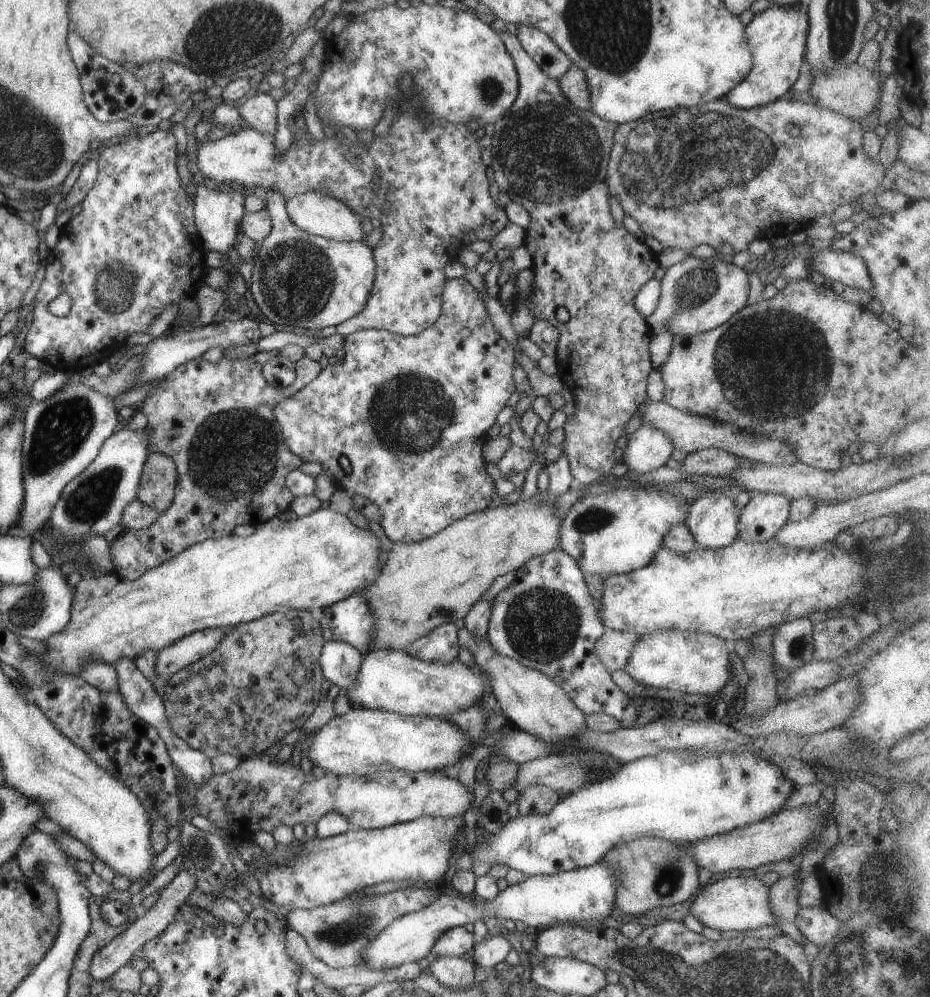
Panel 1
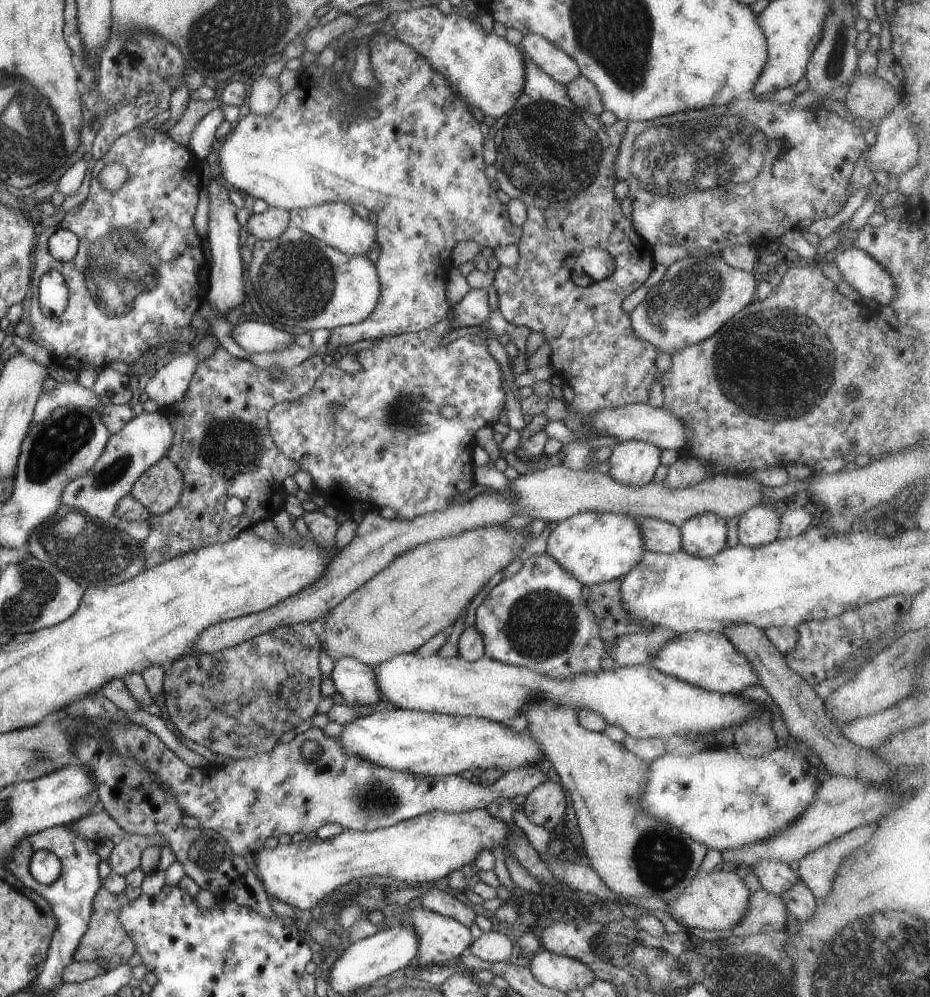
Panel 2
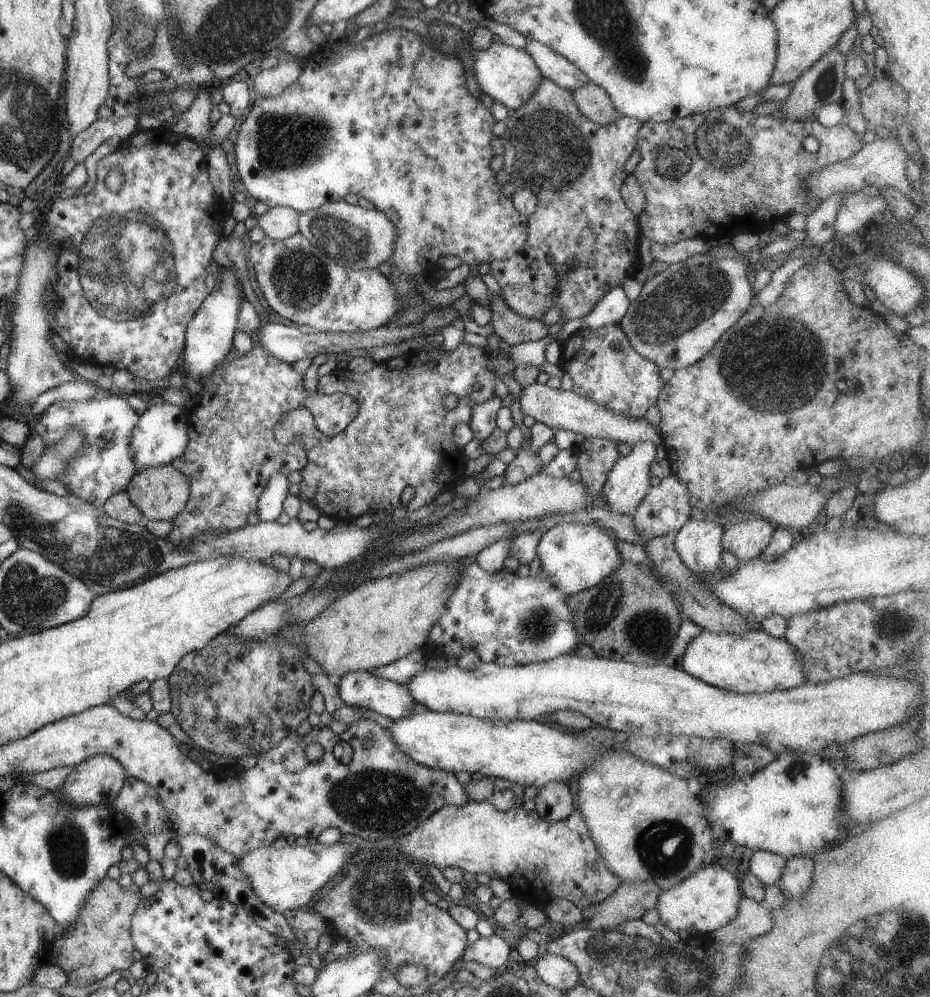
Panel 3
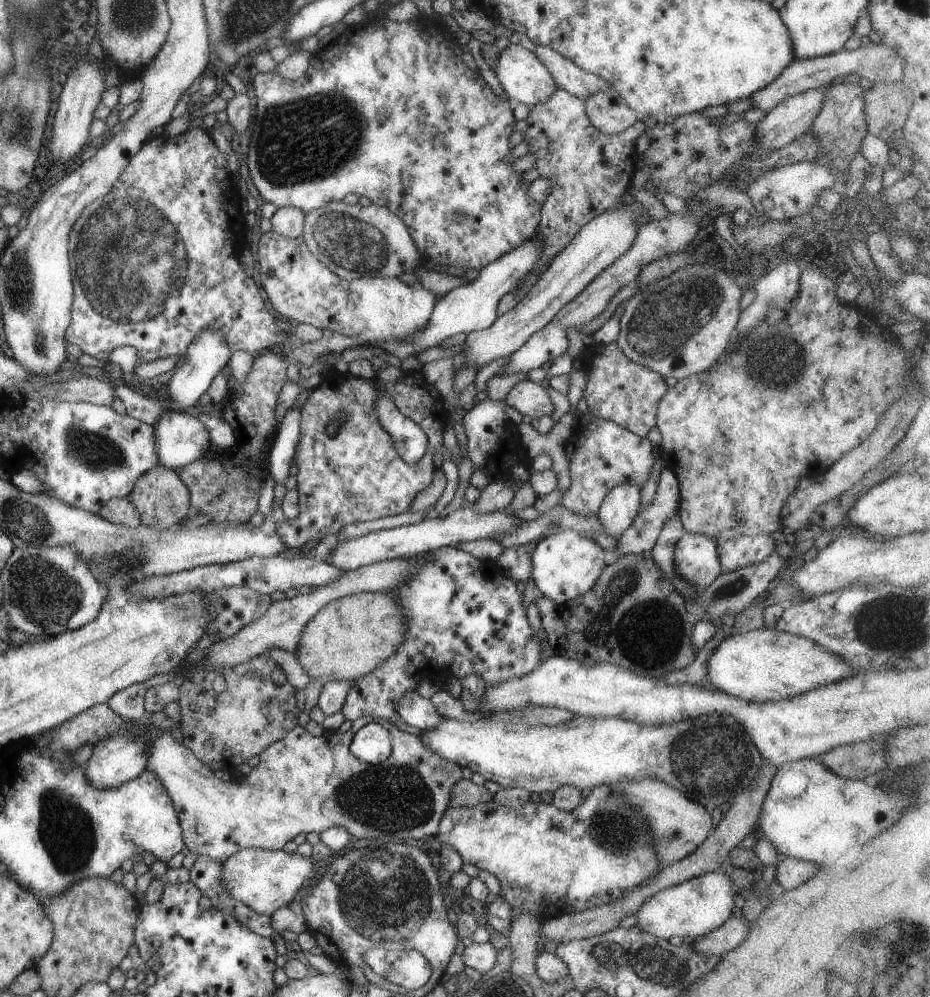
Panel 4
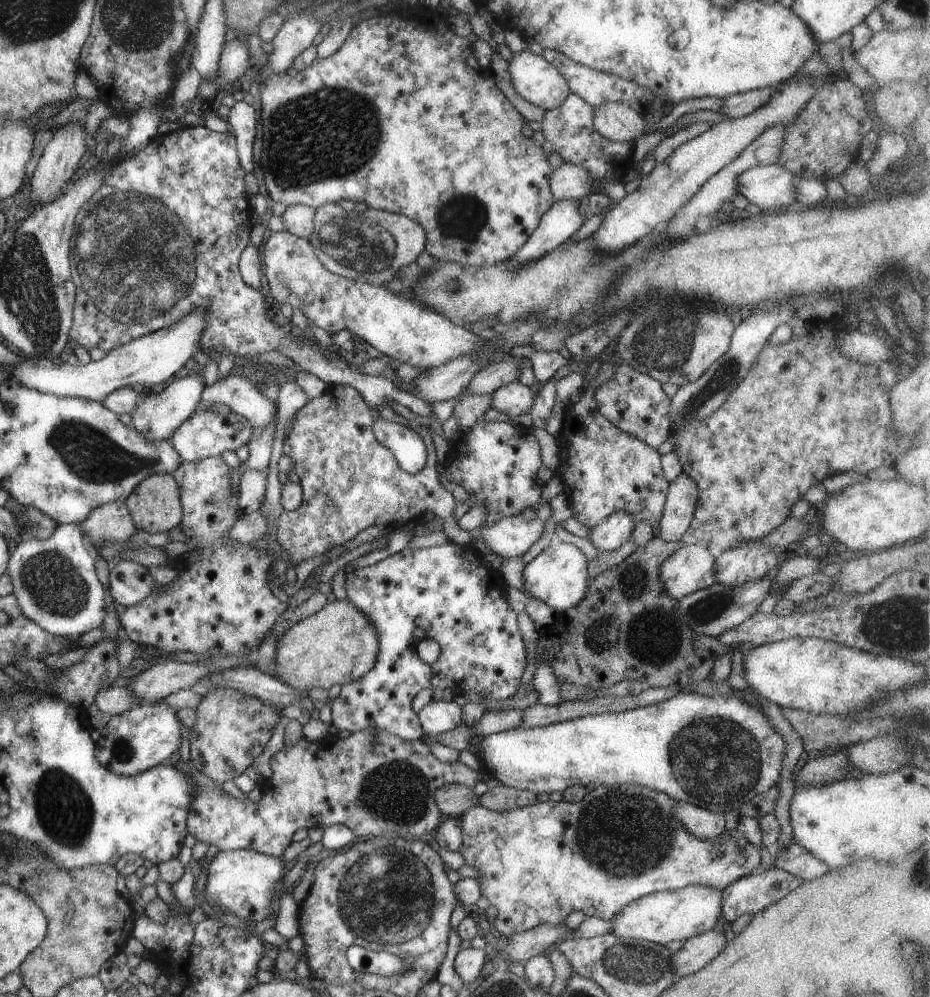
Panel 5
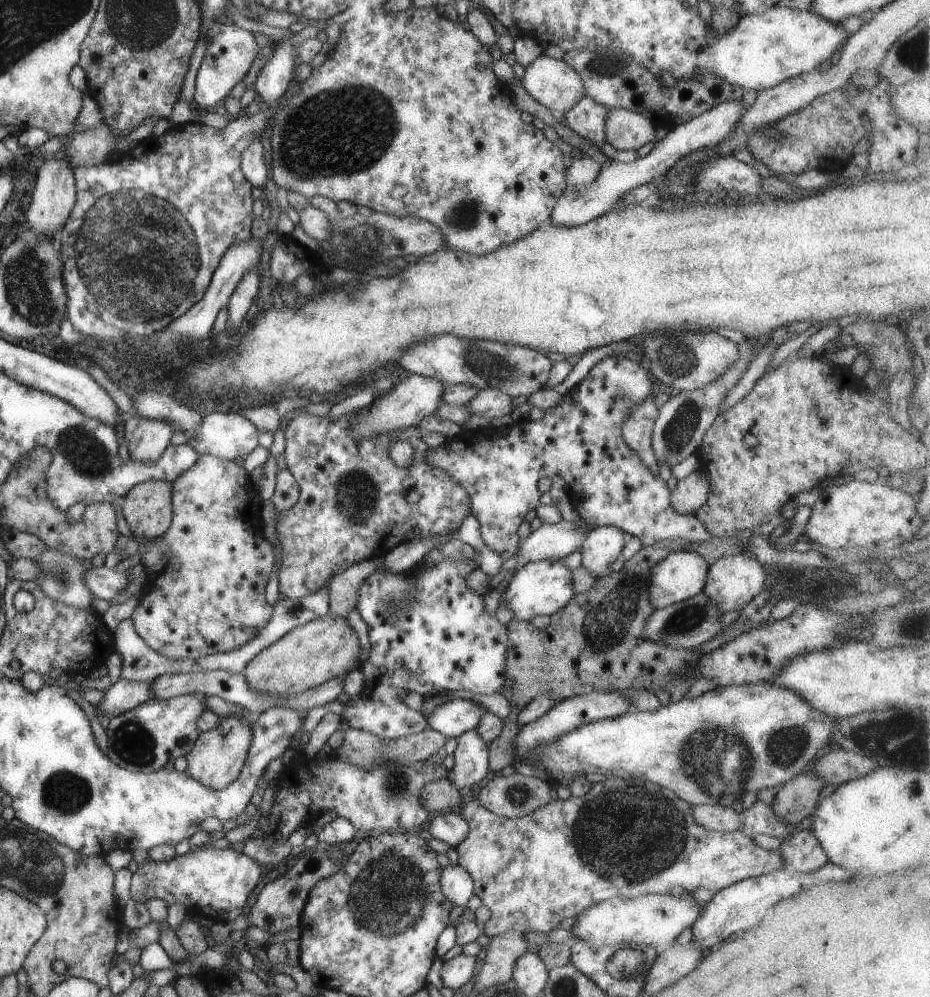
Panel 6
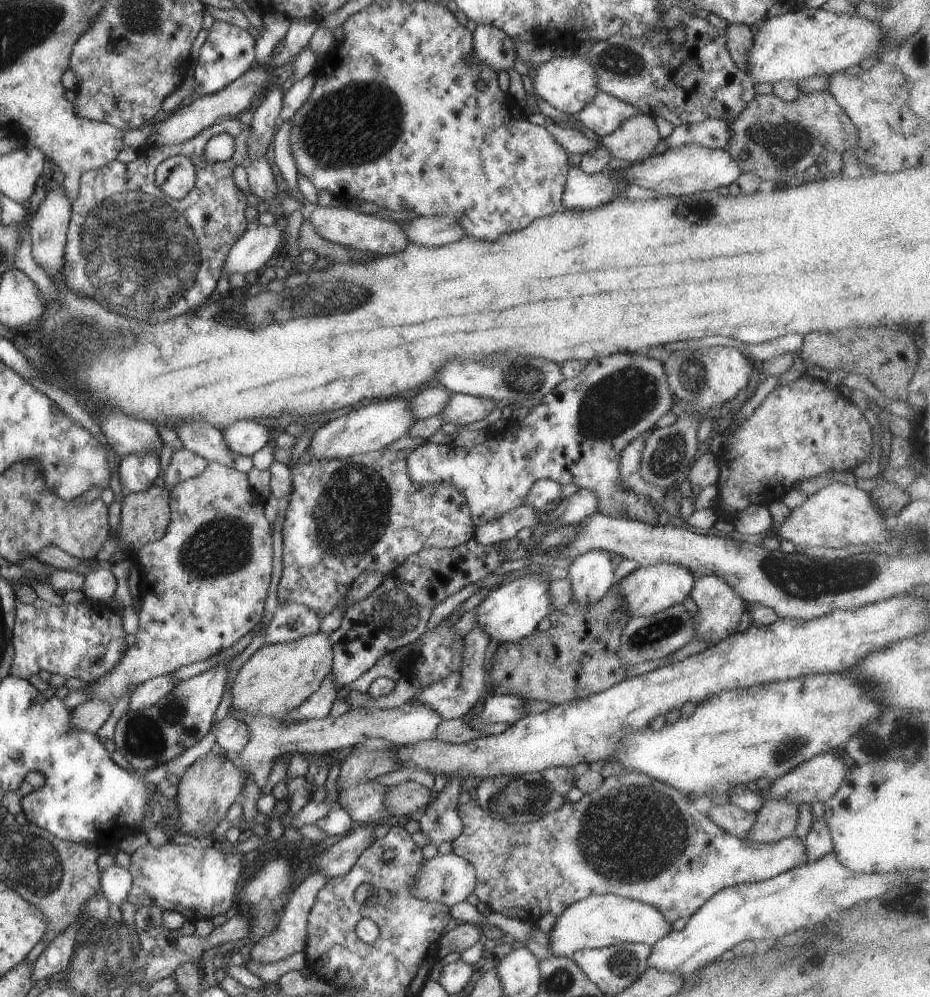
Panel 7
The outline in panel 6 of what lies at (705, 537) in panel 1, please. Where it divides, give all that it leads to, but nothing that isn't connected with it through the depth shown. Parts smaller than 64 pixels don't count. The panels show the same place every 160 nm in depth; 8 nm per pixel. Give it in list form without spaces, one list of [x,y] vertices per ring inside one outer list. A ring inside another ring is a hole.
[[[675,551],[650,568],[648,599],[653,609],[660,609],[701,593],[705,584],[708,564],[697,553]]]

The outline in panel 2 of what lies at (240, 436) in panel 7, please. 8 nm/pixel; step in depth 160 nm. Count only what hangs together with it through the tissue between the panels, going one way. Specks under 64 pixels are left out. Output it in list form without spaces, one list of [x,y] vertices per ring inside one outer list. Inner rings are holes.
[[[159,408],[154,412],[142,410],[128,420],[123,428],[108,436],[101,454],[85,474],[65,485],[60,496],[61,507],[81,511],[101,522],[109,520],[115,503],[130,492],[138,476],[167,452],[172,436],[173,429]]]

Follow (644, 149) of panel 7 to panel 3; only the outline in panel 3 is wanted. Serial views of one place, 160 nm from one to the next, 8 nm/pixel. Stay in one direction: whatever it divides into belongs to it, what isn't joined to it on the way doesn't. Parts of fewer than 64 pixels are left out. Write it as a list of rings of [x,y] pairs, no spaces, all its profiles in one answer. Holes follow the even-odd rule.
[[[591,81],[571,94],[579,112],[596,125],[608,125],[621,117],[604,88]]]

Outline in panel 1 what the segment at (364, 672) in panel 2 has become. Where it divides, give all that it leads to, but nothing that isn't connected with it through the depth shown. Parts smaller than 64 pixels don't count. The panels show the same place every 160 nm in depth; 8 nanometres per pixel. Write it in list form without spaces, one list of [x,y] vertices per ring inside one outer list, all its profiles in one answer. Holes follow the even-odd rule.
[[[325,641],[319,656],[319,669],[331,685],[339,687],[340,691],[347,690],[355,684],[362,656],[345,642]]]

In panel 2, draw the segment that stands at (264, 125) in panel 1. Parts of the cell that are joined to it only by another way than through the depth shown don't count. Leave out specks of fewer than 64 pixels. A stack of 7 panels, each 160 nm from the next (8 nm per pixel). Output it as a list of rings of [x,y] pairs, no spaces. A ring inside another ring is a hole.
[[[263,74],[255,79],[249,88],[247,112],[255,113],[256,115],[270,113],[282,97],[277,82],[277,78],[266,77]]]

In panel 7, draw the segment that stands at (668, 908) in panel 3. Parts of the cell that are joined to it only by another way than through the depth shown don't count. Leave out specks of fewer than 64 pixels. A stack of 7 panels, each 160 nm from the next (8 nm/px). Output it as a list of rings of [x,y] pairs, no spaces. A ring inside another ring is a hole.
[[[589,895],[563,909],[556,916],[548,936],[548,950],[556,957],[569,957],[573,951],[598,949],[617,943],[643,942],[653,946],[670,931],[663,915],[648,904],[617,895]]]

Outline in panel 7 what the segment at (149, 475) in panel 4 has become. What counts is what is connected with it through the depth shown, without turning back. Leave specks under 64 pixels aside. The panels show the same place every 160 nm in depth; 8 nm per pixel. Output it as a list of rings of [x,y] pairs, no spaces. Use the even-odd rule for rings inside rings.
[[[154,484],[147,490],[125,494],[120,503],[120,517],[116,531],[112,532],[110,530],[107,540],[94,556],[97,562],[106,564],[114,552],[123,551],[125,553],[132,548],[138,551],[144,544],[159,540],[169,522],[170,510],[168,502],[169,491],[165,487],[158,487]]]

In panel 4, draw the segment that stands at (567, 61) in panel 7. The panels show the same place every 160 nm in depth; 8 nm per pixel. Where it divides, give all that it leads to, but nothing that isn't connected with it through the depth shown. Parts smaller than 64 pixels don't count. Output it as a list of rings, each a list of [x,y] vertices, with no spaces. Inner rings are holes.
[[[511,43],[499,52],[492,70],[502,86],[504,96],[513,104],[521,102],[532,107],[547,100],[550,94],[557,90],[551,73],[543,66],[543,63],[532,52],[520,45]]]

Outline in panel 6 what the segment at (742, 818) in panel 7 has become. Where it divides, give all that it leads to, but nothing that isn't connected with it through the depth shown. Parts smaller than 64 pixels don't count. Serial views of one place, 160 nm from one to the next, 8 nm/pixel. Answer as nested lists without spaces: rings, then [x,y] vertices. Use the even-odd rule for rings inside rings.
[[[692,805],[693,820],[700,827],[710,831],[730,833],[741,830],[737,820],[737,812],[733,807],[721,805]]]

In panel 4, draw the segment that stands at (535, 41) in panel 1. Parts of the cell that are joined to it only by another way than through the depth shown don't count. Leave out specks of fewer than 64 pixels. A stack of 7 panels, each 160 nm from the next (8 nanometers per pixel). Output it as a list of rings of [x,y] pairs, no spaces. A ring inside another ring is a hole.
[[[536,45],[533,53],[545,68],[551,73],[557,88],[584,99],[597,91],[611,89],[610,84],[600,79],[596,74],[581,70],[572,60],[561,56],[545,45]]]

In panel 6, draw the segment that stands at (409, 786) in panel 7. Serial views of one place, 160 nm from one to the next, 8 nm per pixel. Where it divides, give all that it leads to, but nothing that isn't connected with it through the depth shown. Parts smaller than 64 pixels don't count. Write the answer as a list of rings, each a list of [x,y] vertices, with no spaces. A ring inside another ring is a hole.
[[[447,778],[435,779],[419,789],[418,801],[432,815],[445,811],[456,812],[461,799],[458,790]]]

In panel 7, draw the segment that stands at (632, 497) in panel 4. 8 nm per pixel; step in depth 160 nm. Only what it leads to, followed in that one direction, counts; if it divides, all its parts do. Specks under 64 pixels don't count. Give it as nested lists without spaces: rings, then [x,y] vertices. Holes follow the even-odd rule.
[[[593,549],[577,555],[566,574],[572,591],[571,600],[579,607],[599,602],[604,592],[617,582],[613,569],[608,552]]]

